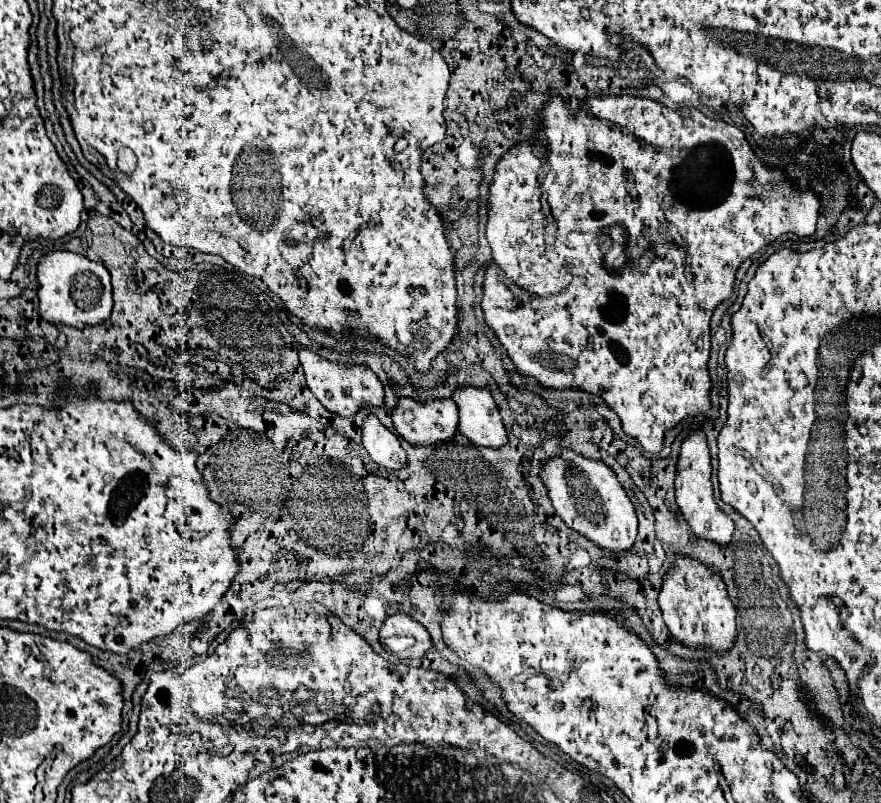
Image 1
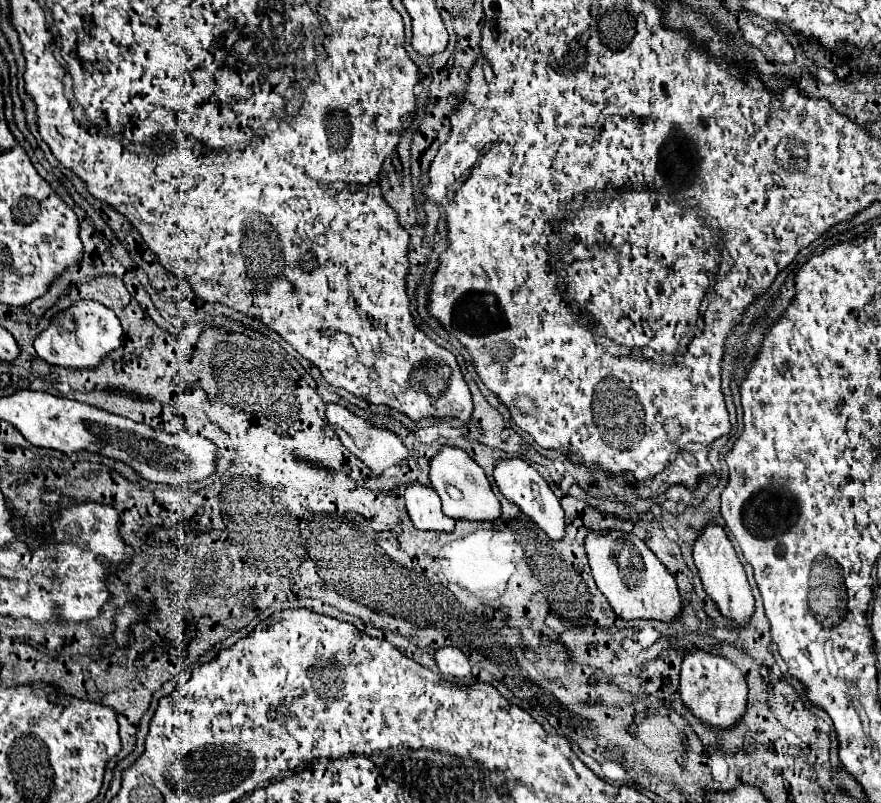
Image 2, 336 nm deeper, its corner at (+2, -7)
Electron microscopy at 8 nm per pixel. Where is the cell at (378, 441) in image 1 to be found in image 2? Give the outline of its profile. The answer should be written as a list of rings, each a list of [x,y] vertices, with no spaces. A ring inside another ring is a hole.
[[[412,484],[404,492],[404,500],[410,520],[418,530],[432,530],[432,532],[454,530],[456,522],[444,516],[438,494],[432,488],[426,488],[422,484]]]

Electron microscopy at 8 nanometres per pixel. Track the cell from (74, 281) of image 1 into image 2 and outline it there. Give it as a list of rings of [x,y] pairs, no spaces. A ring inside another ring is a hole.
[[[80,300],[66,312],[58,314],[50,326],[40,336],[36,336],[34,350],[48,364],[74,370],[94,370],[110,352],[120,346],[120,338],[122,326],[110,308],[92,300]]]

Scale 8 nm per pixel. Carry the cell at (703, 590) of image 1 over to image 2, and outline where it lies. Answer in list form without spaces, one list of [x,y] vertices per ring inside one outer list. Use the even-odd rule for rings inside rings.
[[[692,650],[684,656],[684,662],[682,662],[680,698],[684,706],[706,726],[726,730],[726,728],[734,728],[738,720],[746,714],[748,686],[742,672],[730,660],[708,652]]]

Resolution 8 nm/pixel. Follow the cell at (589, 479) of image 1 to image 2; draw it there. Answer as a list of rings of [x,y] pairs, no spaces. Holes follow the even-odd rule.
[[[616,530],[606,536],[590,532],[586,538],[586,552],[596,586],[608,598],[616,616],[624,620],[642,618],[670,624],[682,614],[682,598],[676,580],[640,538]]]

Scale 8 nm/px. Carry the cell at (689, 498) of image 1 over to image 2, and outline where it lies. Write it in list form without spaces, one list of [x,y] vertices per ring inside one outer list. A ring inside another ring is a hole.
[[[716,524],[706,526],[704,534],[694,544],[694,562],[696,562],[696,568],[698,568],[706,594],[716,602],[720,614],[724,618],[732,620],[736,626],[748,626],[748,622],[754,614],[752,588],[746,580],[744,566],[740,564],[732,542],[728,540],[726,532],[720,526],[716,526]]]

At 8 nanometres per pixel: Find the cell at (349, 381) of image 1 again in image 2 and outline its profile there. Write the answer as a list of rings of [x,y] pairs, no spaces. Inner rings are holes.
[[[328,404],[326,416],[328,416],[330,426],[332,426],[332,428],[336,430],[336,434],[340,436],[342,444],[344,444],[358,460],[362,460],[362,462],[372,470],[374,476],[382,476],[384,470],[394,468],[394,466],[400,466],[400,464],[404,464],[404,462],[408,460],[408,450],[406,450],[406,446],[402,444],[402,440],[400,440],[394,432],[390,432],[390,430],[378,430],[378,428],[370,426],[366,420],[354,416],[350,410],[346,410],[346,408],[338,406],[338,404]]]

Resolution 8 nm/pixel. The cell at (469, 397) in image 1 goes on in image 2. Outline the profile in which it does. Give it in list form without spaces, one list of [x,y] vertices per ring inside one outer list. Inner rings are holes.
[[[498,460],[496,468],[494,468],[494,478],[500,488],[500,494],[506,500],[510,500],[512,504],[516,504],[520,508],[520,512],[526,518],[530,518],[540,530],[544,530],[552,540],[562,540],[566,536],[564,510],[560,508],[560,502],[554,496],[554,492],[550,490],[548,482],[536,472],[536,468],[532,468],[524,460]]]

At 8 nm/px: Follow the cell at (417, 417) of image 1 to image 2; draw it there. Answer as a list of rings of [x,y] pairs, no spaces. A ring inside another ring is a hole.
[[[444,446],[430,460],[430,480],[442,500],[442,510],[446,516],[454,520],[482,520],[482,522],[494,522],[500,518],[502,514],[500,502],[492,492],[492,486],[484,470],[464,450]]]

